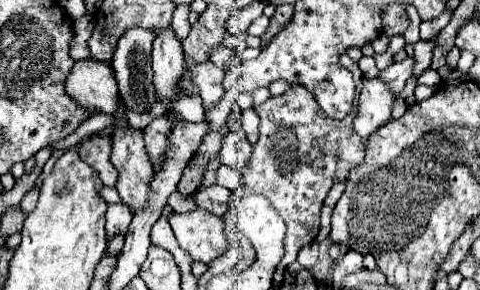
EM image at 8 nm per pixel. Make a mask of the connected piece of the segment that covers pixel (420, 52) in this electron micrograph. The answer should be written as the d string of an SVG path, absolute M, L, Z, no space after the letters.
M419 40L414 44L414 67L412 76L419 77L423 71L428 69L432 61L432 51L435 47L435 40L422 41Z

